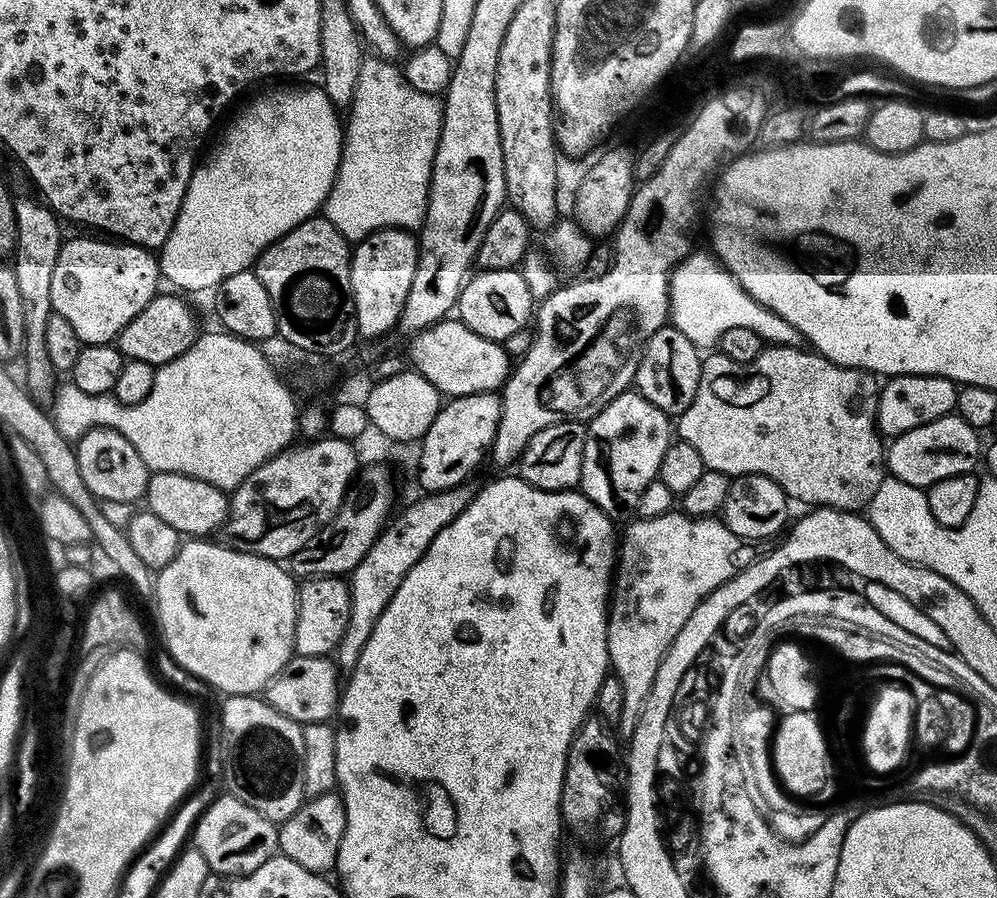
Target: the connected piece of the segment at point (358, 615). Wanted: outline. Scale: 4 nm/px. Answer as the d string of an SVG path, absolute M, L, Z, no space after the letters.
M468 486L421 495L421 500L414 501L396 521L393 519L380 533L374 546L370 546L366 558L358 562L347 581L350 590L350 618L334 653L334 659L341 669L355 668L366 642L370 642L370 634L374 634L378 618L382 618L382 610L386 610L398 586L402 586L404 575L420 561L433 538L451 520L458 518L462 510L466 510L473 495L473 489L468 489Z

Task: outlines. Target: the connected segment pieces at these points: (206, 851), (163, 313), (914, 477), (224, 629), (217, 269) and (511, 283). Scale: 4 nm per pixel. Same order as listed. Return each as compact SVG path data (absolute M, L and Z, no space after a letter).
M231 794L217 795L200 816L194 829L194 847L206 858L209 873L218 876L245 876L278 852L278 828L254 806L246 806Z
M158 294L138 315L130 318L126 326L122 326L114 343L116 349L127 359L150 362L159 366L178 358L186 350L190 350L190 346L198 335L196 316L192 313L191 306L183 300L185 299L183 295L172 295L176 296Z
M955 414L943 416L914 430L893 437L885 451L885 465L889 475L915 488L926 490L942 478L972 472L980 458L979 433L962 417Z
M208 538L185 539L176 557L155 573L154 599L160 632L178 667L213 684L220 694L251 696L267 689L294 655L298 584L283 563L212 542Z
M316 86L268 92L233 118L208 161L197 163L193 170L170 238L166 238L163 248L159 249L163 279L176 287L173 289L185 293L204 292L207 288L215 290L230 274L249 271L275 240L323 209L340 164L342 120L336 114L338 108L323 87Z
M486 268L469 275L460 292L455 311L458 313L458 319L470 326L474 334L482 334L482 338L508 342L511 336L518 335L527 324L529 327L533 323L534 299L520 270Z

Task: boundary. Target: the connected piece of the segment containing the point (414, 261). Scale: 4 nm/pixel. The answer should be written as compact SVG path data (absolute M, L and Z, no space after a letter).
M404 228L379 229L355 245L352 253L350 286L356 307L356 330L361 337L380 336L391 328L393 331L399 325L404 303L410 294L410 282L414 282L414 270L418 266L419 253L420 245L417 237Z

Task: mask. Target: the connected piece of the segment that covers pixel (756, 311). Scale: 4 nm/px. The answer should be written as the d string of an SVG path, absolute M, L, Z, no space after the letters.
M706 248L690 252L673 268L668 284L668 309L671 327L680 330L701 350L715 349L723 334L739 327L753 331L772 346L801 348L806 342L796 327L746 294L745 288Z

